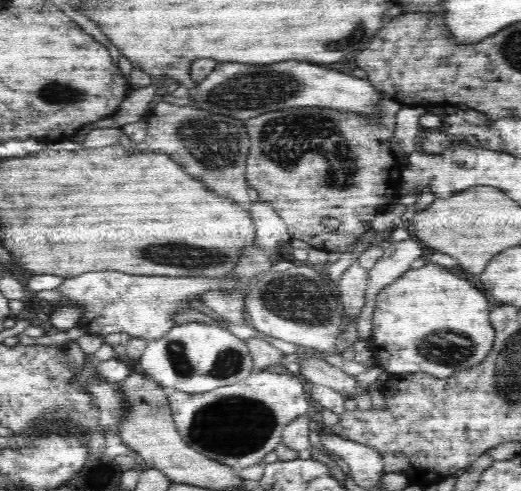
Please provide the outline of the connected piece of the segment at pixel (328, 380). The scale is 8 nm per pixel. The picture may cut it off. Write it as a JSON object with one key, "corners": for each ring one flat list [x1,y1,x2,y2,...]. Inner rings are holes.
{"corners":[[306,354,294,359,297,359,297,363,301,366,299,374,309,383,333,388,333,390,343,393,345,398,354,399,357,402,357,398,361,395,370,396,370,385,358,384,355,376,343,373,339,368,331,366,318,355]]}

